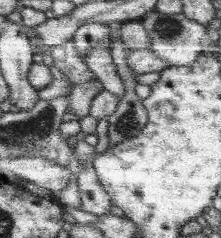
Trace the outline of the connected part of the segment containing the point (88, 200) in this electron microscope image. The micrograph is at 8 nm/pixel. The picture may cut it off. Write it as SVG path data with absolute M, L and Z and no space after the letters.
M89 163L85 171L79 175L80 188L82 189L82 210L98 216L112 214L114 200L100 180L95 163Z

